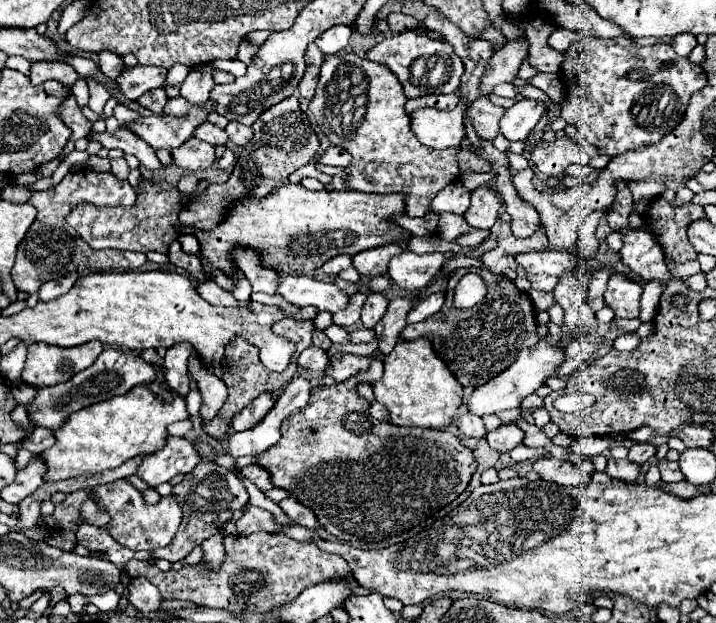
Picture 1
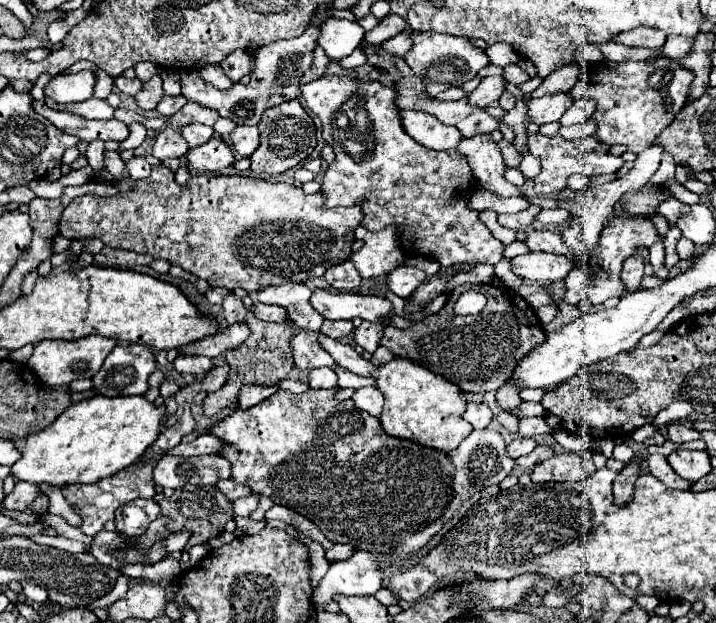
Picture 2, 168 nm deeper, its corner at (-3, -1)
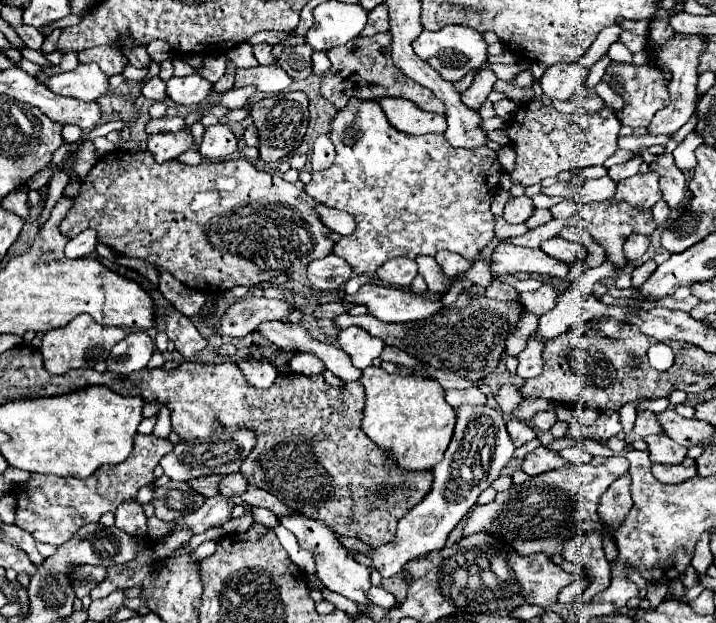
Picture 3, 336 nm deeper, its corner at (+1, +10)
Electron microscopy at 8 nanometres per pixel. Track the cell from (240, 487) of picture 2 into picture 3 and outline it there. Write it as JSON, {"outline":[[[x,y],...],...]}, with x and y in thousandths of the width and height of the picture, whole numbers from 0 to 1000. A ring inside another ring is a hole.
{"outline":[[[292,761],[292,764],[281,764],[281,767],[272,767],[272,770],[264,770],[264,780],[278,790],[284,799],[295,799],[295,796],[303,796],[306,787],[306,774],[309,774],[311,764],[306,761]]]}

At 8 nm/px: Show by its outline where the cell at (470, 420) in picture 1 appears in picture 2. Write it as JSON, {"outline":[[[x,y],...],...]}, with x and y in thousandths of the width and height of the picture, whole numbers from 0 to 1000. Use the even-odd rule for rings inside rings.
{"outline":[[[652,647],[647,673],[655,676],[661,682],[661,689],[677,689],[686,679],[689,663],[677,647]]]}

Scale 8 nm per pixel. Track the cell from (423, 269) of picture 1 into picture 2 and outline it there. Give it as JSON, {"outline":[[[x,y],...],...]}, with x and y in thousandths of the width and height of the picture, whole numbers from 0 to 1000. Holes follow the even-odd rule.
{"outline":[[[560,425],[552,435],[546,435],[541,445],[543,464],[563,480],[568,480],[591,451],[594,451],[594,438],[585,429],[574,429],[574,425]]]}

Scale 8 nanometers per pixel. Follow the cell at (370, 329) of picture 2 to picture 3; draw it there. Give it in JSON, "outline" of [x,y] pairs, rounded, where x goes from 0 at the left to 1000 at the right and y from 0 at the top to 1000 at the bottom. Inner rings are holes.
{"outline":[[[499,523],[476,530],[473,552],[490,571],[496,591],[504,591],[504,594],[518,587],[521,578],[532,571],[538,555],[532,543],[518,543],[507,526],[499,526]]]}

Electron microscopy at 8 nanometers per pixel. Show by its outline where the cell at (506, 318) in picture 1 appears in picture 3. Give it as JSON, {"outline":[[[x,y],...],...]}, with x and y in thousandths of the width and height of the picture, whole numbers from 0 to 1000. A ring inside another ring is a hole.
{"outline":[[[661,459],[647,469],[635,488],[630,488],[622,501],[610,504],[602,514],[574,517],[574,520],[541,520],[524,514],[524,507],[490,507],[476,504],[465,514],[465,520],[479,530],[487,523],[501,523],[518,539],[532,543],[541,555],[554,555],[563,565],[574,568],[591,587],[605,587],[613,594],[635,597],[652,610],[675,610],[686,600],[705,562],[705,543],[719,530],[722,514],[728,510],[730,491],[725,485],[694,485],[677,475],[677,462]]]}

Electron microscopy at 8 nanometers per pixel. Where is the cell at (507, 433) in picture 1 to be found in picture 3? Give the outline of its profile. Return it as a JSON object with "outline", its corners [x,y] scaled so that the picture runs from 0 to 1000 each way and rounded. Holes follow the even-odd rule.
{"outline":[[[719,671],[708,677],[708,693],[711,693],[711,700],[714,700],[714,706],[722,719],[747,703],[747,690],[739,681],[733,681],[728,674],[719,674]]]}

